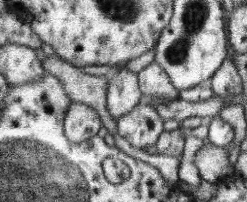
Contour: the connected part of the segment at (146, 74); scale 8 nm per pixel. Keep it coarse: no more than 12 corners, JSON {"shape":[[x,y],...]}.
{"shape":[[155,60],[139,72],[145,97],[172,100],[181,91]]}

